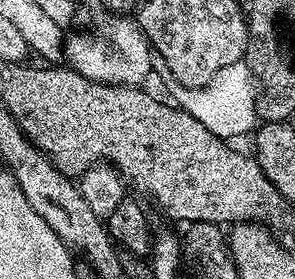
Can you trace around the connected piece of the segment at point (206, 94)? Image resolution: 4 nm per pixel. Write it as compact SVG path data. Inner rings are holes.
M244 61L231 64L227 68L219 68L215 76L205 86L179 86L172 87L176 105L187 111L207 132L216 138L234 140L252 135L258 125L257 109L255 108L255 88L253 77L246 68Z

